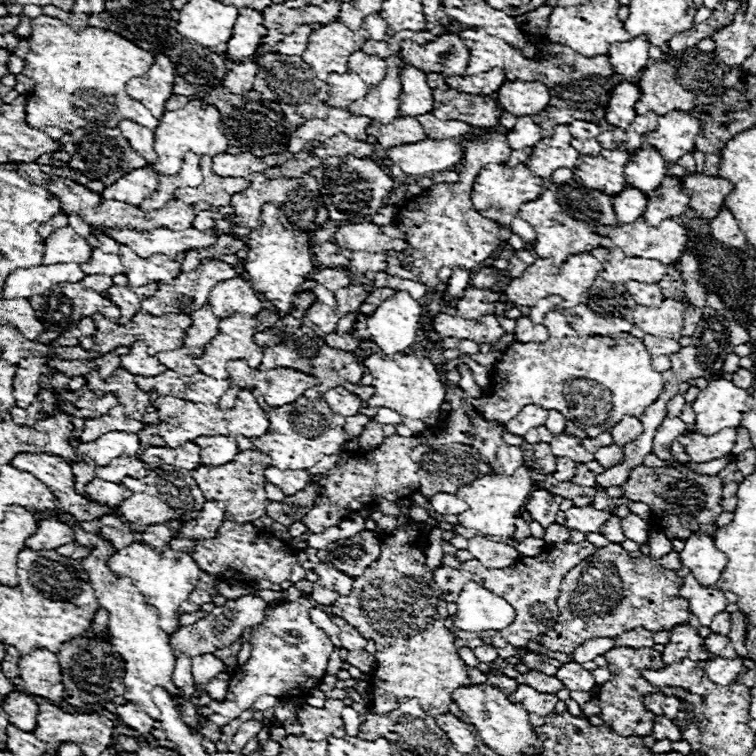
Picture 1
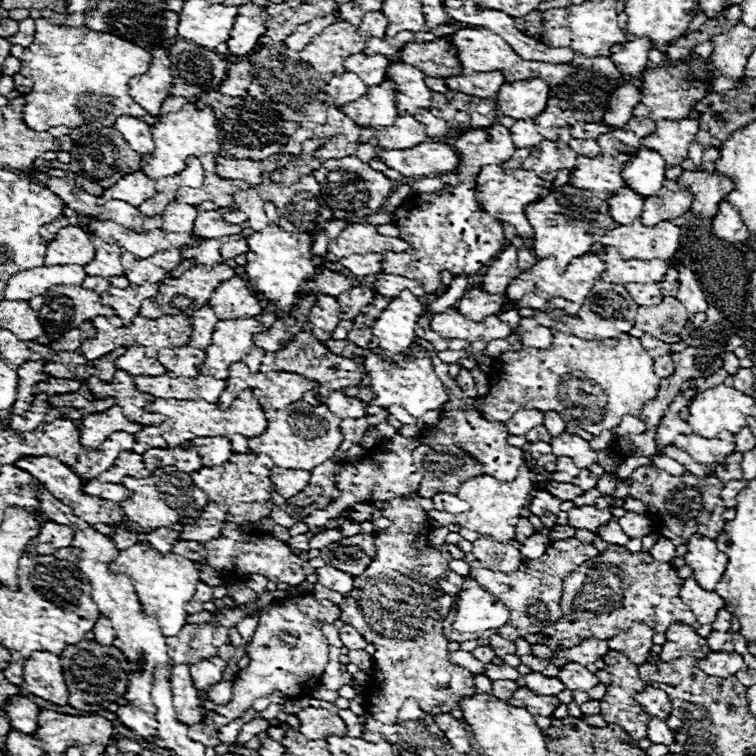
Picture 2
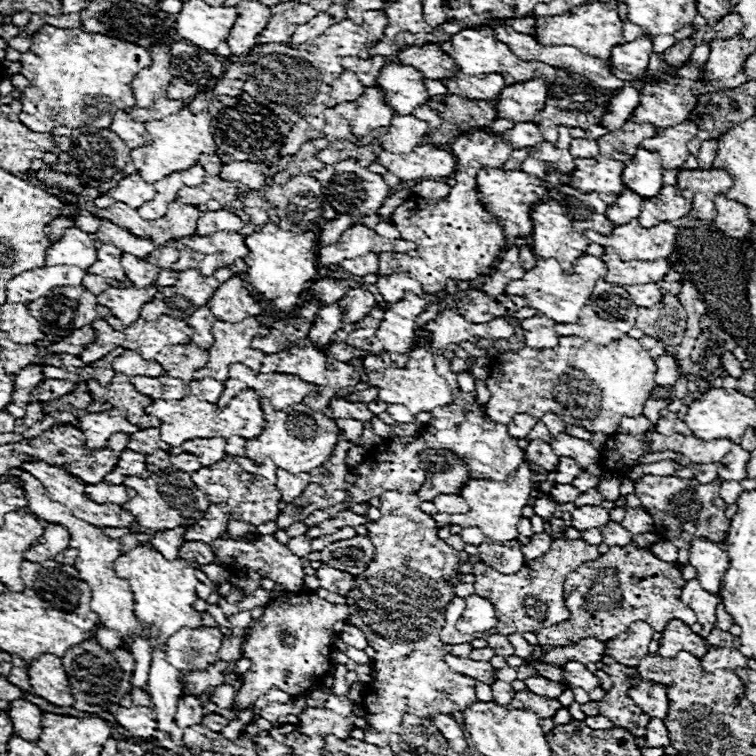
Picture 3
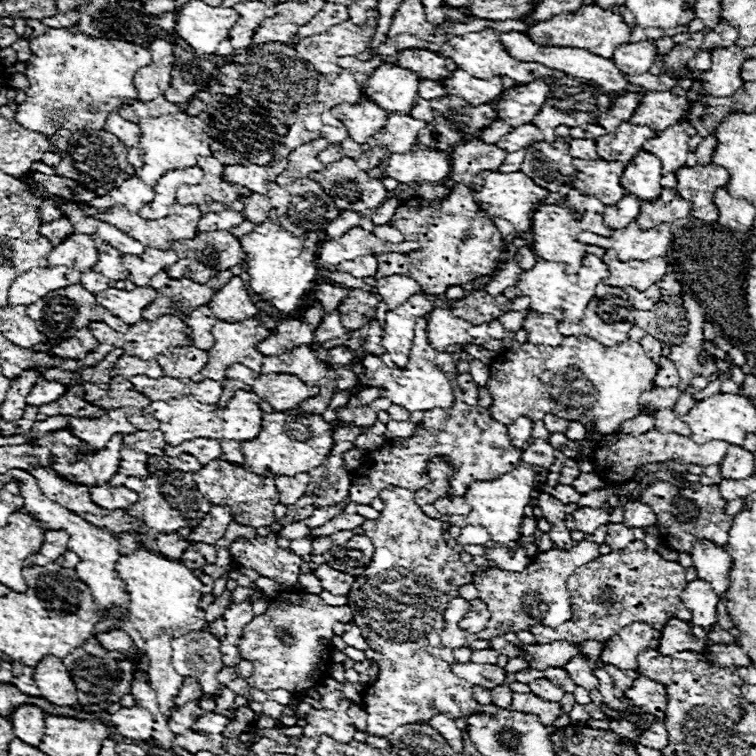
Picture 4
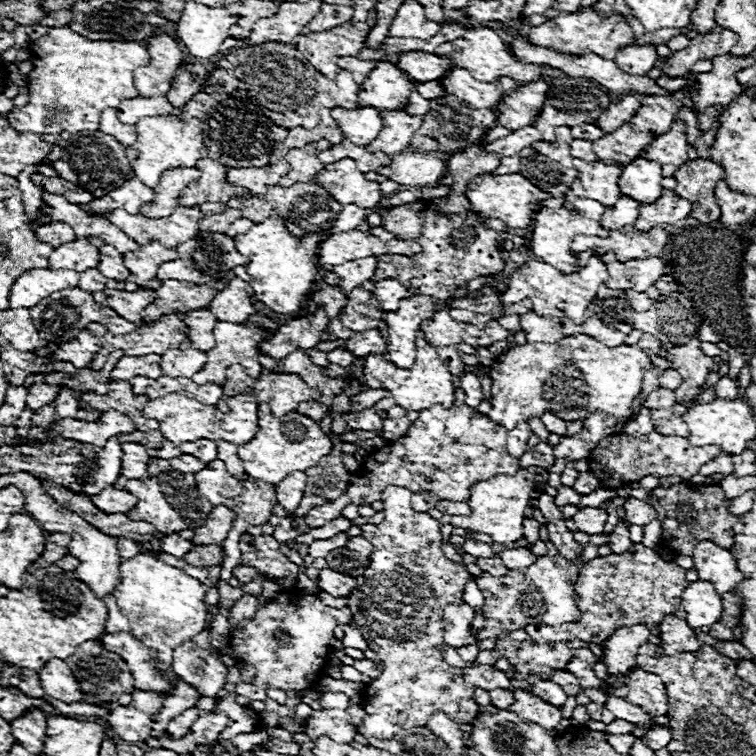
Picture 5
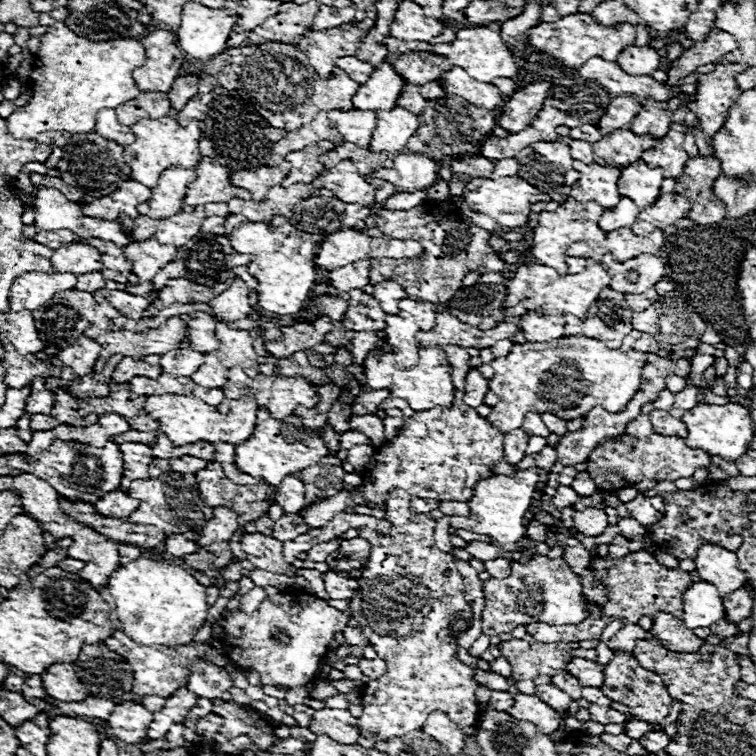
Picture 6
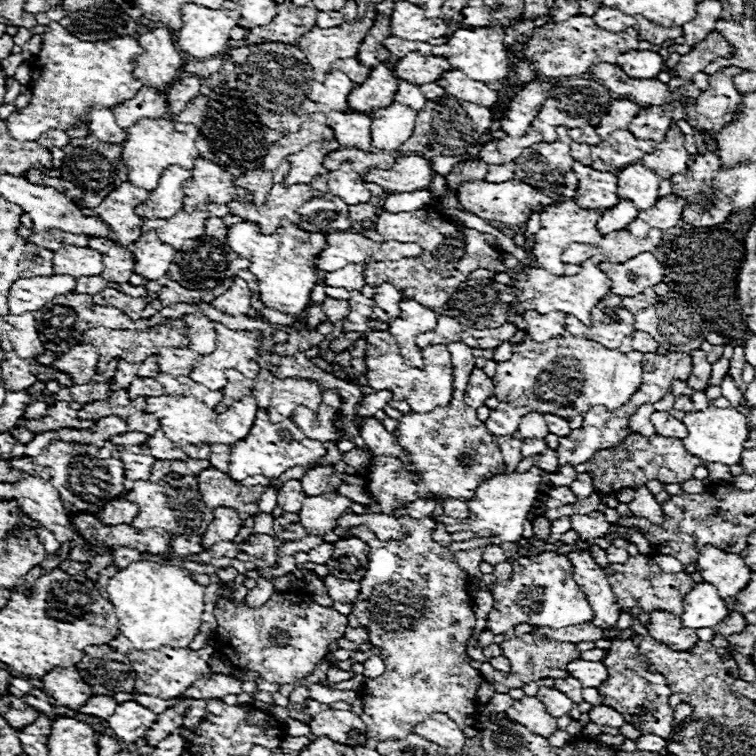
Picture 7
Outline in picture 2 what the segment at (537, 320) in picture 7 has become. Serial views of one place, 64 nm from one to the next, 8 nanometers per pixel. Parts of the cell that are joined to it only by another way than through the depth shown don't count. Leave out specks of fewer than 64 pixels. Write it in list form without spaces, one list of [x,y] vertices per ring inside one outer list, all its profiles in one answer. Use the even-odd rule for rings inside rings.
[[[520,318],[520,336],[522,344],[530,348],[548,348],[552,344],[552,330],[538,324],[534,318]]]

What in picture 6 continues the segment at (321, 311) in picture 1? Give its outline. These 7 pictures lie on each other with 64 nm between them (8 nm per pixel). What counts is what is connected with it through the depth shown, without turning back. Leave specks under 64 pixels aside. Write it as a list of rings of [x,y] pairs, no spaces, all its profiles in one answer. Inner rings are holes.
[[[334,322],[334,328],[332,328],[332,332],[328,332],[328,334],[324,336],[324,342],[332,344],[332,346],[336,346],[336,348],[342,348],[342,346],[346,346],[346,344],[352,340],[352,336],[354,336],[354,332],[344,330],[342,322]]]

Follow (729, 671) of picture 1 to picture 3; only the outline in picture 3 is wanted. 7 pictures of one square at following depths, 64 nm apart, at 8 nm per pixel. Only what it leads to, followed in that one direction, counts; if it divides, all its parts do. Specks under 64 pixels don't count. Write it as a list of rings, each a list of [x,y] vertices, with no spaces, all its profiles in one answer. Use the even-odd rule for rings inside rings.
[[[710,648],[710,652],[702,656],[702,668],[708,672],[746,668],[746,656],[736,648]]]

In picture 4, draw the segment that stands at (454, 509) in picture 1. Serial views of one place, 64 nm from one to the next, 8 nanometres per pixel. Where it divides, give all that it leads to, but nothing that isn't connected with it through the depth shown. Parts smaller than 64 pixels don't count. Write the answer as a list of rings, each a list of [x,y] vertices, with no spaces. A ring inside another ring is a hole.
[[[446,496],[446,498],[438,498],[434,502],[434,508],[440,512],[440,514],[460,514],[460,516],[466,516],[470,514],[470,506],[466,504],[464,498],[454,498],[454,496]]]

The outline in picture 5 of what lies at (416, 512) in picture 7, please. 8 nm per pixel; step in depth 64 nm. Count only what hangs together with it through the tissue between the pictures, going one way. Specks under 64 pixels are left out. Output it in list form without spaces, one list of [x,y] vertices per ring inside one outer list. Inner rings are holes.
[[[414,494],[412,496],[412,508],[418,512],[428,512],[430,508],[434,508],[438,502],[438,498],[434,496],[422,496],[422,494]]]

